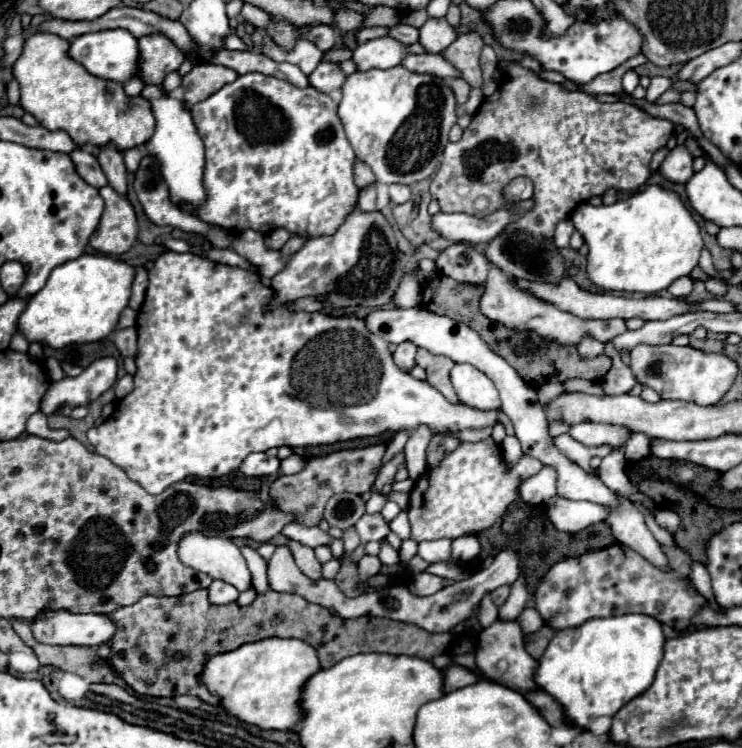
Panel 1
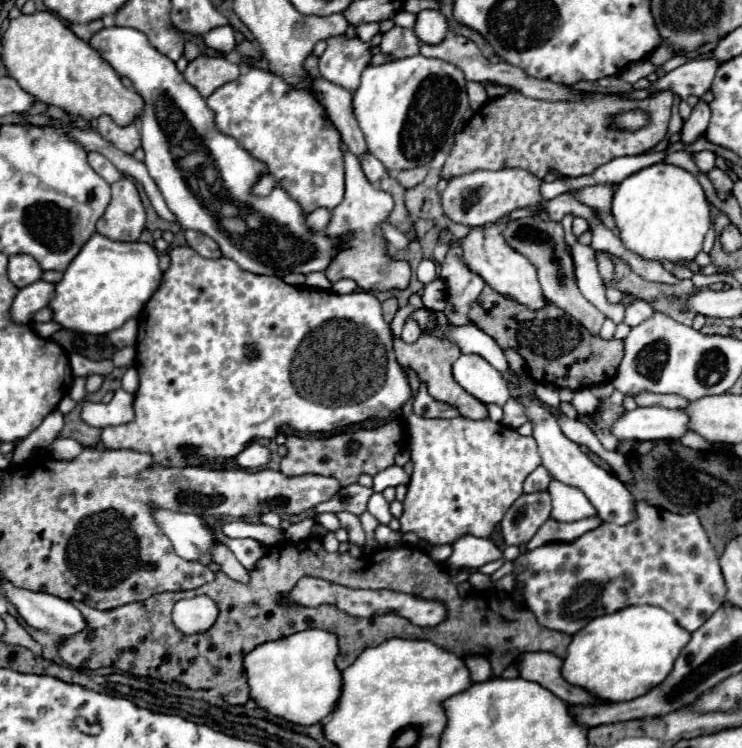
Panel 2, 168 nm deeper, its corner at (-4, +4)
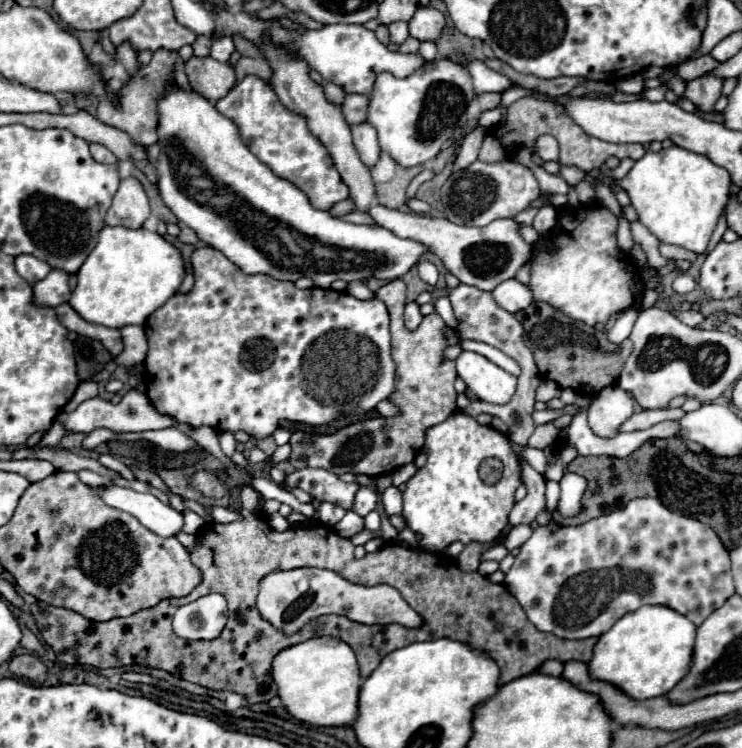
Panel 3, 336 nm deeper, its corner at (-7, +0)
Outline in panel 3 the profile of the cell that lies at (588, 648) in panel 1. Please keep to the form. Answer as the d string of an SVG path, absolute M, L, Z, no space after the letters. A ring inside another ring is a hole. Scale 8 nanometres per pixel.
M641 606L625 614L605 632L589 662L591 678L605 680L627 692L635 700L647 700L667 694L691 668L691 650L695 646L697 626L683 614L667 606Z

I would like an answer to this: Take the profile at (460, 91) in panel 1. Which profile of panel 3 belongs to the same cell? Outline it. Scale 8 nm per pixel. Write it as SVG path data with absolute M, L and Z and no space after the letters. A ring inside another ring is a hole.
M481 94L477 100L481 104L481 110L493 110L501 104L501 94Z

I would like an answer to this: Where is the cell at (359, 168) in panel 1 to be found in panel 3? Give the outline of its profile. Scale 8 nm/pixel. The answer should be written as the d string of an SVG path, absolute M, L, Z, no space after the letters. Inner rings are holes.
M347 94L345 104L343 104L345 120L349 124L361 124L367 118L367 106L369 106L369 96Z

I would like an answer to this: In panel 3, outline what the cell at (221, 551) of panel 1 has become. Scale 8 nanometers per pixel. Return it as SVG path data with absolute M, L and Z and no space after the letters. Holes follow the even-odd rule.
M113 482L99 486L97 494L107 502L107 506L133 514L143 526L159 536L175 536L183 528L183 516L153 494L139 494Z

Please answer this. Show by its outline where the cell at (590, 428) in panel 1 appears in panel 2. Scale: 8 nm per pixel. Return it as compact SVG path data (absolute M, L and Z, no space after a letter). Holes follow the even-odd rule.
M636 408L624 412L610 432L618 440L678 440L686 428L686 414L682 410L668 408Z

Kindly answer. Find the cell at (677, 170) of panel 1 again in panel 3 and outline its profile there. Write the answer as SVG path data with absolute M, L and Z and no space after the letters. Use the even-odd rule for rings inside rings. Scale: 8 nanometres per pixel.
M707 72L685 84L685 98L689 98L701 112L713 112L713 104L721 96L723 82L723 78L715 78L715 74Z

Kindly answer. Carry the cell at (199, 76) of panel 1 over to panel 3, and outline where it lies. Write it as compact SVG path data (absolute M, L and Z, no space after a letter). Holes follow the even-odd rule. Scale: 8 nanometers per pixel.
M191 56L185 62L185 74L189 78L189 84L195 92L203 94L207 100L217 102L219 98L225 98L227 92L235 84L235 72L229 64L217 62L211 56L199 58Z

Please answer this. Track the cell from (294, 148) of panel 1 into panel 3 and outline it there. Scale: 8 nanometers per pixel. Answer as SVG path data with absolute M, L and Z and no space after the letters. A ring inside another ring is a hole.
M247 76L243 82L235 84L231 92L215 106L223 116L235 122L243 144L279 178L285 178L303 190L315 208L329 210L335 202L349 198L347 184L335 170L325 146L307 130L303 116L293 114L279 102L275 90L267 82L257 76Z

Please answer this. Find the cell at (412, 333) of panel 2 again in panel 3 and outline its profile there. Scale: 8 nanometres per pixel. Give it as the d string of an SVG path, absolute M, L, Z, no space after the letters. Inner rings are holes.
M409 302L405 306L405 326L409 330L415 330L421 324L421 320L423 320L423 314L419 312L419 304L417 302Z

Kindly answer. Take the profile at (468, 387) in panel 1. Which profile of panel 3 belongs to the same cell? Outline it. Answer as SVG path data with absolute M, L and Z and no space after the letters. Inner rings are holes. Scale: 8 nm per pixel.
M461 352L455 360L457 374L479 400L507 404L517 388L517 378L477 352Z

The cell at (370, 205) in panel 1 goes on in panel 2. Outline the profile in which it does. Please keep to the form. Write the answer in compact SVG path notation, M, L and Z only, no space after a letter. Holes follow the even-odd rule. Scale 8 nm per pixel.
M366 154L362 158L362 170L364 170L368 182L372 182L372 184L378 184L380 178L386 174L386 168L382 166L382 162L376 160L372 154Z

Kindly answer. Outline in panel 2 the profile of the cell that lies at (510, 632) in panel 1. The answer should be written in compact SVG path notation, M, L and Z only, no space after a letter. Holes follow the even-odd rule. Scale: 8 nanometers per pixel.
M524 652L518 654L514 660L520 678L536 682L540 686L544 686L546 690L550 690L552 694L556 694L560 700L568 702L568 704L598 704L600 700L592 698L586 690L570 686L562 676L560 676L560 668L562 668L562 658L548 654L548 652Z

